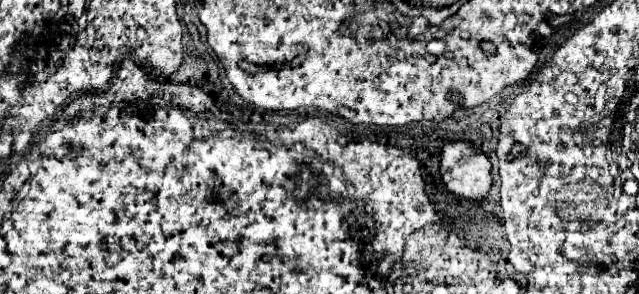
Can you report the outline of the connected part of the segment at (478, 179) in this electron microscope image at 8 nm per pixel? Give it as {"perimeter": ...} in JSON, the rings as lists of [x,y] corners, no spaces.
{"perimeter":[[[466,141],[446,143],[440,155],[440,173],[448,191],[468,201],[484,201],[492,187],[488,157]]]}

